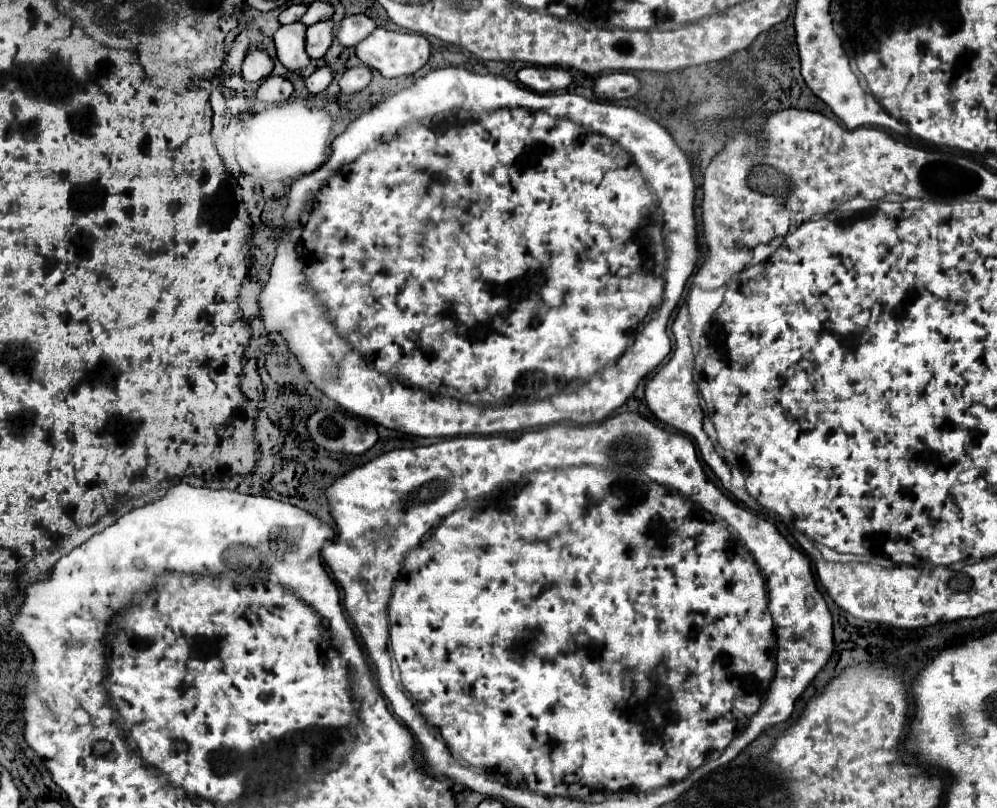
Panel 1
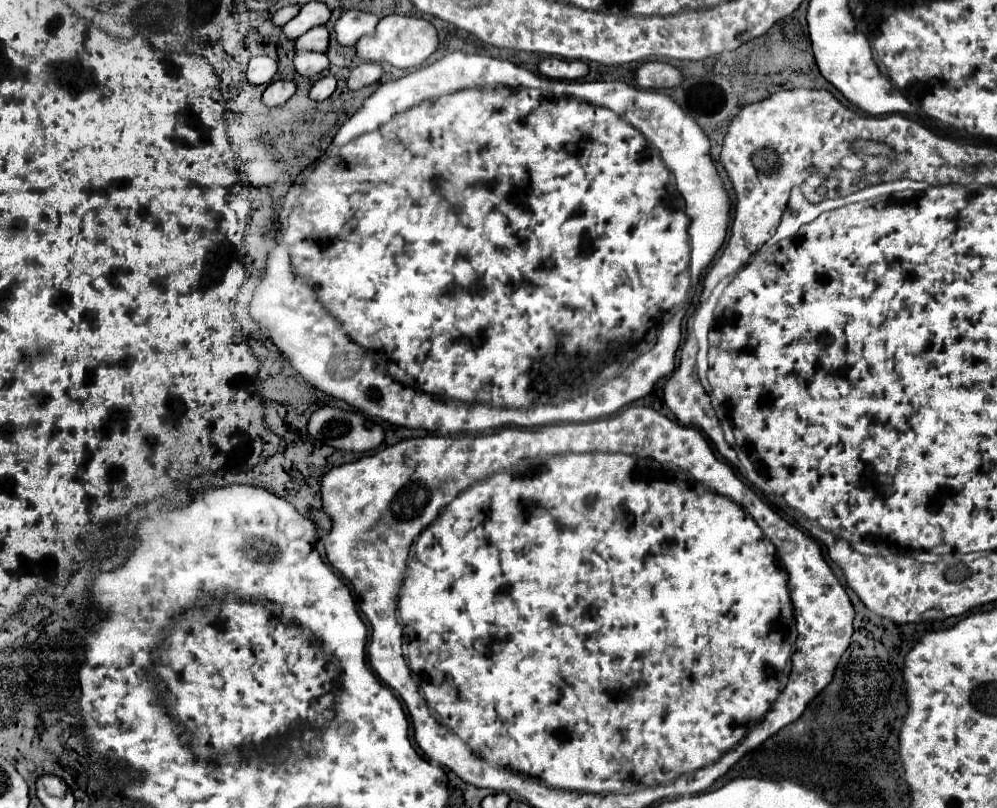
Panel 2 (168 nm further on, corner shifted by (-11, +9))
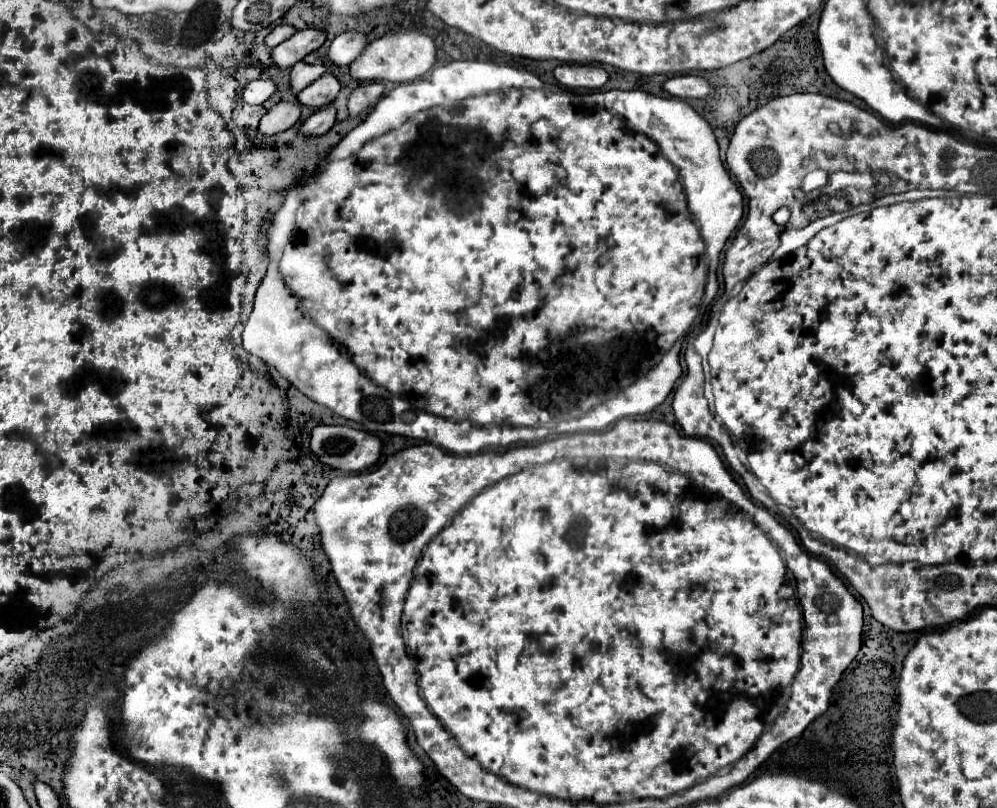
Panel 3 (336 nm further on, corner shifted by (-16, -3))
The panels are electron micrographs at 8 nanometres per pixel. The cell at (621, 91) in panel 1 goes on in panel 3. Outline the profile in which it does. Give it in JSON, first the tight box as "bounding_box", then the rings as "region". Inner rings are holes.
{"bounding_box":[664,75,712,99],"region":[[[678,75],[664,83],[664,89],[678,99],[702,99],[712,93],[712,85],[698,75]]]}

